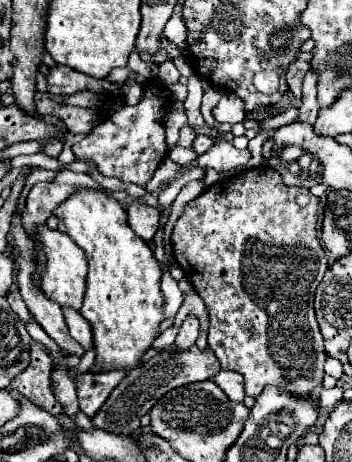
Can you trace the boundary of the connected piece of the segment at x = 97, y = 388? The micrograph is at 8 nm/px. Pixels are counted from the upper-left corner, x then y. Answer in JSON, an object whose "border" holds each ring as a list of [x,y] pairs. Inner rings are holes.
{"border":[[[128,371],[110,373],[80,373],[74,377],[78,387],[78,405],[88,417],[94,417],[98,407],[108,399],[112,389],[128,375]]]}

